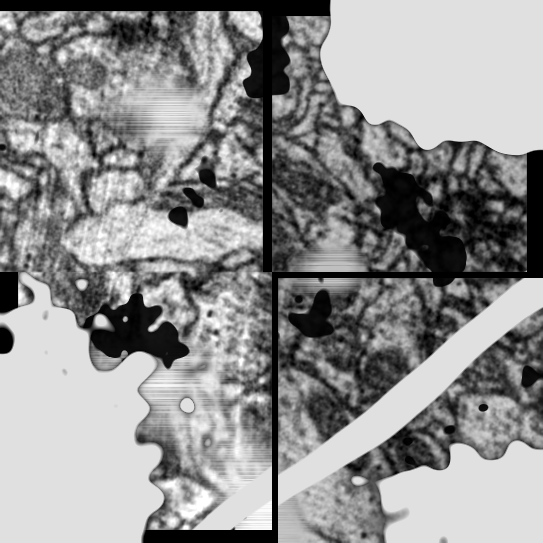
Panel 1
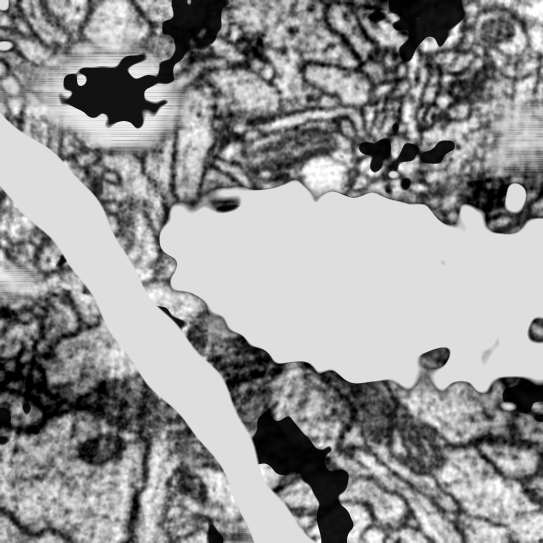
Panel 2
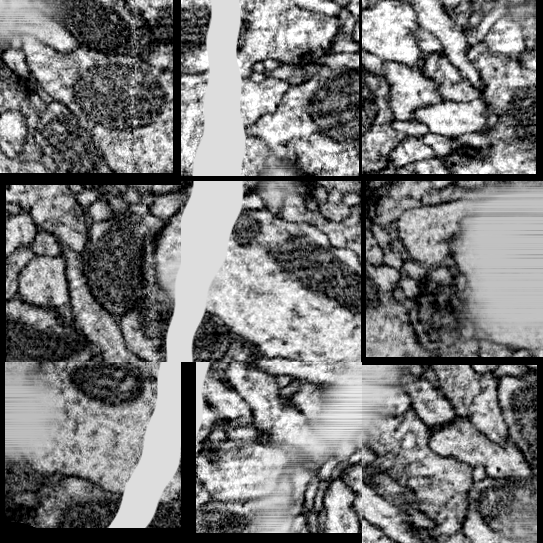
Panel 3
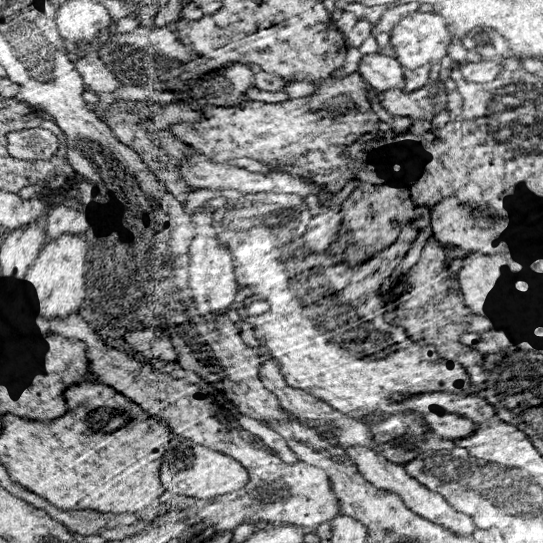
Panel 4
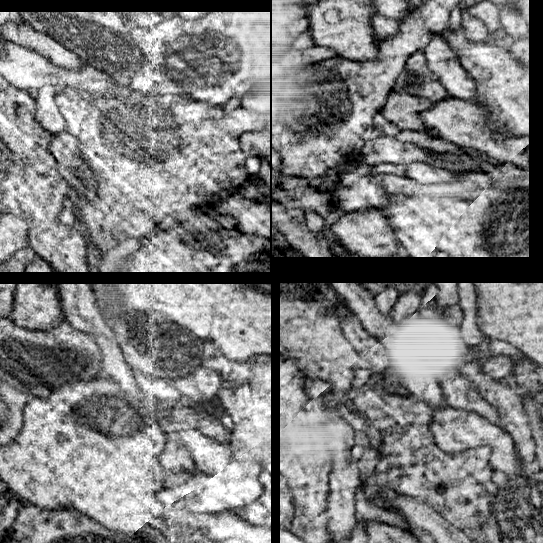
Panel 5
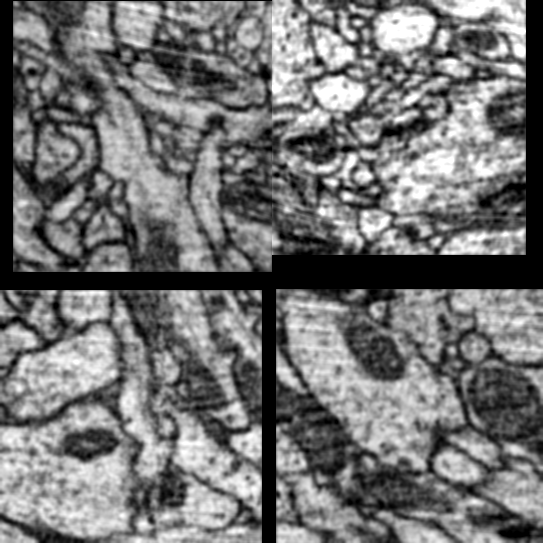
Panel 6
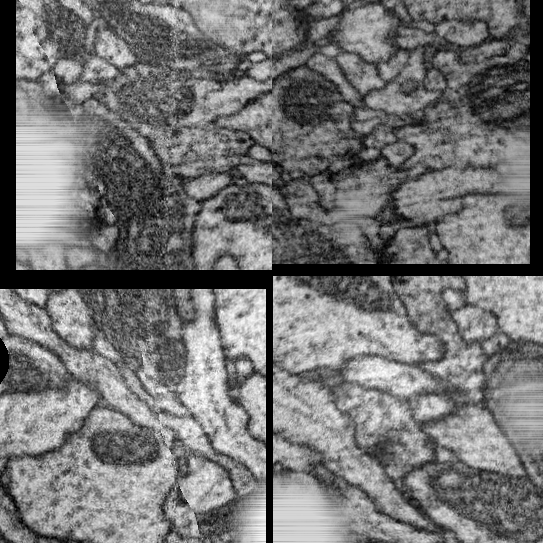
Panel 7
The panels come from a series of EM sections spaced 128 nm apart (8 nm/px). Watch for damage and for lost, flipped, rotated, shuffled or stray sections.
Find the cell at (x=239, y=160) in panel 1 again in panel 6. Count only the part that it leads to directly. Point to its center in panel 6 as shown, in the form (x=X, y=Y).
(x=389, y=401)

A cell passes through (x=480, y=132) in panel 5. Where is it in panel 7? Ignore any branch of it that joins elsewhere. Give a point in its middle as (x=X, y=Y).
(x=405, y=95)

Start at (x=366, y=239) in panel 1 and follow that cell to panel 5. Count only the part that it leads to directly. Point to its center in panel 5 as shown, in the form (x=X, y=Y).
(x=423, y=174)

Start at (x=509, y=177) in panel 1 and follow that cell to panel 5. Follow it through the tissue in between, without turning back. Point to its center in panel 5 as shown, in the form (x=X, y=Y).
(x=344, y=23)

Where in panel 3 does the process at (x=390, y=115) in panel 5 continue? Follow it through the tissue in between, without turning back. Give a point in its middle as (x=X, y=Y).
(x=408, y=88)

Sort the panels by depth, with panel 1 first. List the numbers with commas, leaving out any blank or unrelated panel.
1, 2, 6, 4, 7, 3, 5

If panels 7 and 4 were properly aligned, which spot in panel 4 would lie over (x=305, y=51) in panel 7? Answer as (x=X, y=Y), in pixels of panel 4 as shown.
(x=339, y=64)

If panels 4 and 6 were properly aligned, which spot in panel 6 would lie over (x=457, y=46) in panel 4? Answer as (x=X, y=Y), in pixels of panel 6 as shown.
(x=445, y=43)

